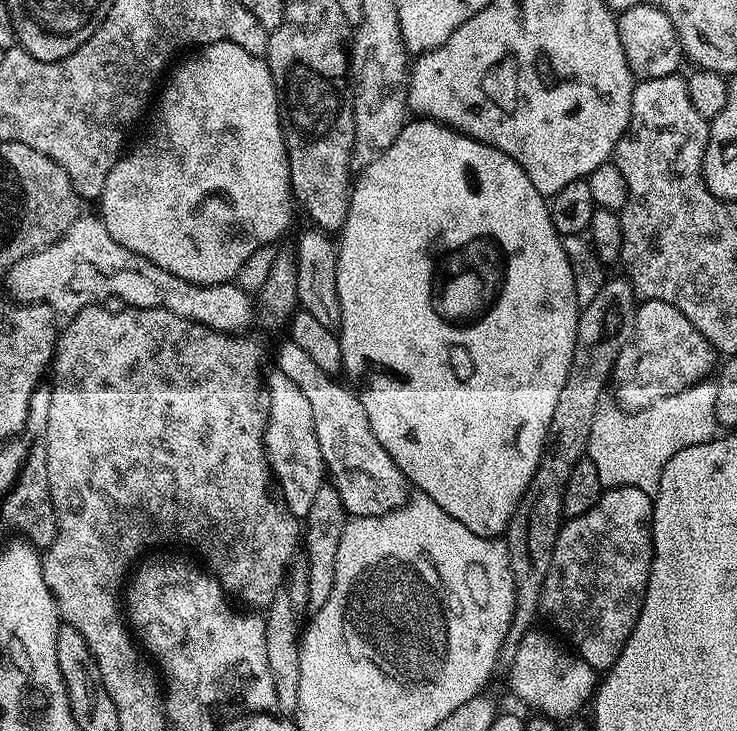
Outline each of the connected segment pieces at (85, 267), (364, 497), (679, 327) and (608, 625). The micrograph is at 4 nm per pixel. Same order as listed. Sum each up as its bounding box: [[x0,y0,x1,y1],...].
[[3,215,254,334],[275,339,410,517],[610,300,716,410],[539,486,652,670]]

